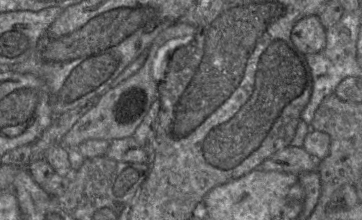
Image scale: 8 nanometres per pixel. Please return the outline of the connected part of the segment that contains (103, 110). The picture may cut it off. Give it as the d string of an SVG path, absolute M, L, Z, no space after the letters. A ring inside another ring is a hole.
M175 22L162 30L149 47L149 54L144 65L122 84L105 91L96 105L66 133L61 144L65 148L77 148L89 139L112 141L132 136L147 115L152 103L158 98L158 83L166 75L168 62L182 46L194 39L195 32L194 26L180 22Z

